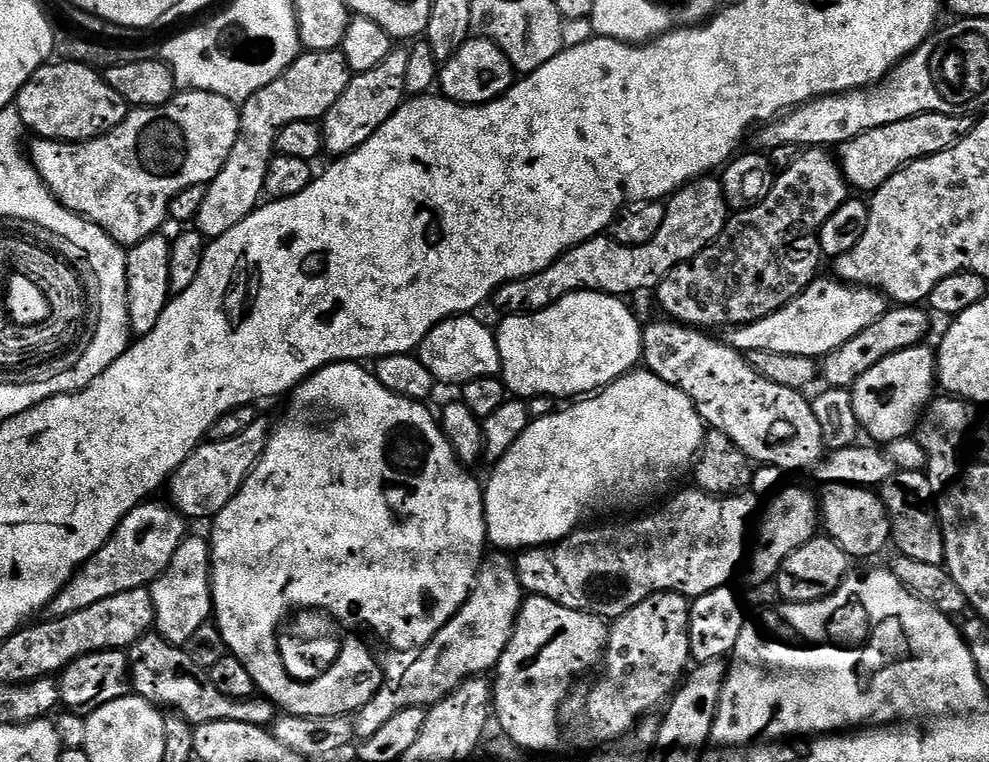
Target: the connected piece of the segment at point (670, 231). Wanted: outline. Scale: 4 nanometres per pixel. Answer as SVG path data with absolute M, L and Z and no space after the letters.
M712 174L701 176L698 180L689 180L684 187L667 197L666 203L666 222L662 222L662 230L658 230L650 242L628 248L607 234L582 242L563 252L555 262L546 266L546 270L501 285L494 293L497 310L500 314L522 316L540 312L570 292L595 290L605 292L607 296L628 298L631 292L655 289L660 279L674 270L674 266L694 258L715 242L730 215L719 179Z

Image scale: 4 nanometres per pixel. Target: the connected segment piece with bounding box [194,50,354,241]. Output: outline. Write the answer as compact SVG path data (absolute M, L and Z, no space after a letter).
M322 50L321 52L301 51L296 61L288 67L274 82L262 86L249 100L243 101L240 108L240 133L234 142L234 150L230 150L230 158L226 158L226 166L213 178L211 184L207 185L205 198L198 206L198 212L194 219L195 231L209 241L214 241L226 230L234 230L238 222L242 222L251 212L256 211L264 196L264 179L266 170L270 166L273 155L276 152L276 139L278 134L290 122L302 122L303 120L319 121L342 98L346 86L353 78L353 70L346 62L343 51Z

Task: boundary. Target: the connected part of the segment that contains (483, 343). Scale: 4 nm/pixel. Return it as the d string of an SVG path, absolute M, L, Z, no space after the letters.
M475 315L452 316L432 327L416 354L437 383L462 386L474 378L497 376L501 370L501 355L493 329L482 324Z

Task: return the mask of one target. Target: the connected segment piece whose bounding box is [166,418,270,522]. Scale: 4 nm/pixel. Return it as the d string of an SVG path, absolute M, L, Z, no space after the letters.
M257 418L242 434L225 440L209 439L197 446L172 472L166 485L167 499L173 508L185 516L189 521L211 521L223 510L226 502L238 494L244 484L244 479L252 472L253 466L260 460L260 455L266 450L270 427L264 418Z

